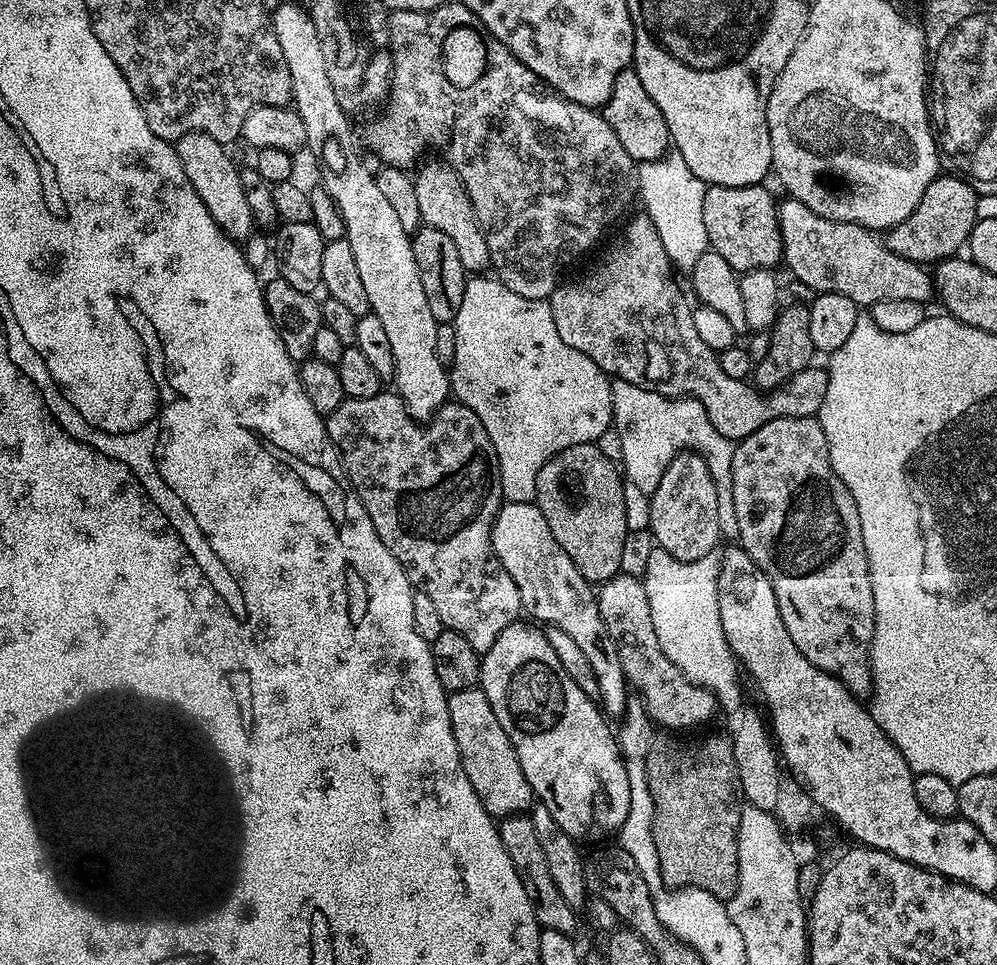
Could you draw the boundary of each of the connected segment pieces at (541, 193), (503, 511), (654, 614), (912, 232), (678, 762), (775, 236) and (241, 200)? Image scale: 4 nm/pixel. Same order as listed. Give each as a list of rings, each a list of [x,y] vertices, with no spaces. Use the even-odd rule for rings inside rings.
[[[445,2],[442,6],[438,6],[434,10],[429,12],[397,12],[393,11],[388,17],[388,31],[390,33],[390,47],[392,50],[392,87],[388,90],[388,98],[386,103],[383,105],[380,117],[373,122],[368,128],[368,148],[377,156],[381,161],[381,165],[387,166],[389,168],[403,168],[405,170],[411,169],[411,164],[415,165],[417,161],[421,159],[420,155],[423,154],[427,148],[437,148],[441,152],[443,163],[447,164],[449,168],[453,168],[456,173],[460,176],[460,181],[464,183],[464,188],[468,192],[468,197],[472,203],[472,209],[476,215],[476,220],[480,223],[480,229],[482,234],[486,238],[486,246],[490,250],[490,268],[493,272],[495,279],[501,280],[503,284],[506,285],[510,290],[514,290],[514,294],[522,294],[522,298],[530,298],[531,300],[548,300],[552,295],[552,291],[562,283],[562,277],[564,271],[575,262],[579,256],[584,256],[600,239],[604,236],[604,231],[627,210],[632,204],[632,199],[635,201],[638,196],[638,165],[636,161],[630,158],[630,154],[626,154],[626,150],[622,147],[622,142],[618,142],[618,138],[614,134],[614,130],[610,130],[610,126],[604,120],[603,115],[599,111],[593,110],[591,108],[583,108],[581,104],[570,104],[563,96],[549,90],[544,81],[539,80],[538,77],[533,74],[528,67],[518,59],[514,53],[511,52],[502,42],[498,42],[498,38],[494,38],[486,30],[486,26],[479,20],[470,9],[464,5],[462,2]]]
[[[526,502],[501,503],[500,513],[496,515],[496,520],[492,523],[492,549],[502,562],[506,574],[510,574],[510,578],[514,578],[518,586],[521,609],[527,615],[529,612],[533,616],[529,617],[541,625],[558,626],[558,630],[563,630],[581,648],[582,654],[586,654],[590,667],[593,668],[598,678],[598,704],[605,717],[623,717],[630,695],[630,685],[622,670],[622,662],[618,659],[618,646],[614,646],[614,638],[610,638],[610,630],[606,630],[606,622],[602,622],[593,585],[589,584],[585,576],[580,573],[578,566],[570,562],[566,550],[558,546],[554,534],[550,534],[550,526],[546,526],[546,518],[538,505],[534,502],[531,504]]]
[[[633,527],[626,543],[622,545],[621,573],[642,577],[646,602],[650,602],[650,622],[658,634],[662,654],[698,686],[714,694],[717,705],[728,712],[739,713],[744,694],[740,690],[741,671],[732,655],[718,618],[718,570],[720,561],[716,552],[706,554],[694,562],[674,558],[666,549],[657,545],[647,527]]]
[[[937,175],[936,180],[926,186],[926,194],[922,194],[916,209],[901,224],[896,224],[886,232],[888,248],[915,264],[935,266],[941,260],[953,259],[959,253],[956,251],[959,248],[961,251],[967,245],[968,236],[978,219],[978,192],[971,188],[973,185],[959,175],[944,175]]]
[[[664,734],[661,740],[653,739],[646,758],[646,778],[650,782],[650,794],[654,798],[652,837],[654,838],[654,850],[658,850],[658,866],[667,887],[701,888],[727,902],[732,899],[732,896],[738,890],[738,826],[740,825],[740,810],[742,807],[739,770],[734,758],[733,741],[728,736],[704,736],[701,740],[684,739],[688,738],[677,738],[672,734]]]
[[[763,183],[750,186],[714,184],[704,190],[702,219],[706,221],[709,249],[722,254],[738,274],[759,268],[775,269],[782,260],[778,200],[764,187]]]
[[[191,132],[174,144],[182,170],[186,178],[190,178],[190,186],[202,198],[202,206],[210,210],[210,218],[232,241],[244,242],[254,232],[254,221],[250,214],[250,206],[246,203],[246,190],[240,177],[238,164],[232,161],[232,156],[225,145],[218,143],[210,134]]]

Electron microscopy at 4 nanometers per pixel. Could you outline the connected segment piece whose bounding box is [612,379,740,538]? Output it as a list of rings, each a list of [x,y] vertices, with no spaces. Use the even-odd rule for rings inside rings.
[[[612,380],[612,423],[614,433],[620,439],[619,463],[622,475],[644,495],[651,497],[662,482],[666,466],[679,452],[691,450],[704,457],[706,466],[714,478],[718,490],[718,526],[725,537],[739,537],[738,514],[734,514],[734,450],[736,444],[727,440],[710,422],[700,400],[692,396],[663,396],[650,390],[642,390],[625,380]]]

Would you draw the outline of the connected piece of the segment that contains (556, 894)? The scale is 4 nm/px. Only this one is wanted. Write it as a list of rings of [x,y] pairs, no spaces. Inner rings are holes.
[[[521,814],[518,816],[506,816],[499,821],[500,837],[502,846],[506,846],[506,854],[510,854],[510,862],[514,862],[514,870],[518,870],[518,878],[522,878],[522,886],[526,886],[526,898],[532,900],[536,921],[540,923],[541,929],[549,928],[558,930],[562,934],[572,936],[576,928],[577,909],[558,891],[553,876],[550,874],[550,865],[546,862],[546,853],[542,851],[542,841],[538,839],[538,830],[534,830],[534,822],[531,815]]]

